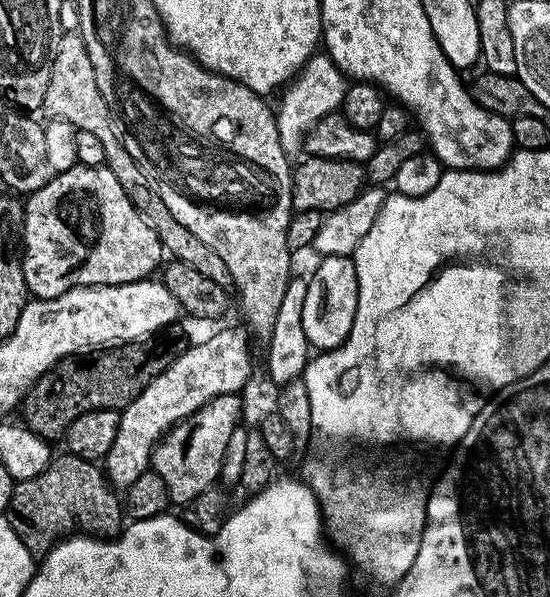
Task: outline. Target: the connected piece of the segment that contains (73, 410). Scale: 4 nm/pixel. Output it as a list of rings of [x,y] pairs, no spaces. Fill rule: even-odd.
[[[168,328],[163,332],[153,334],[150,338],[141,338],[139,342],[126,342],[119,346],[96,348],[83,356],[64,358],[62,361],[54,363],[51,370],[41,378],[37,378],[36,383],[24,395],[22,403],[23,425],[43,438],[63,439],[67,435],[70,424],[86,412],[91,410],[124,410],[159,374],[166,372],[166,368],[170,368],[170,364],[178,355],[184,353],[186,342],[183,342],[174,331],[175,329]]]

